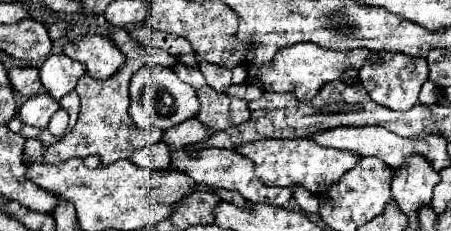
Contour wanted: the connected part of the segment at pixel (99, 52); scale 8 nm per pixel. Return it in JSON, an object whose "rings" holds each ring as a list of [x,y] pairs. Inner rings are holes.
{"rings":[[[80,36],[64,46],[64,54],[86,66],[88,76],[96,80],[108,80],[126,62],[120,48],[116,48],[104,36]]]}

